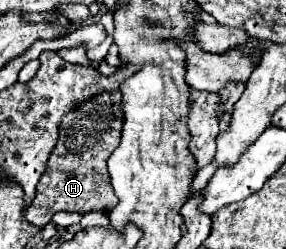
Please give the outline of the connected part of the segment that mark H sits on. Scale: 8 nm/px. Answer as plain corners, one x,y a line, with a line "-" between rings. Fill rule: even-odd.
105,92
97,98
91,98
83,102
77,110
65,114
61,126
59,126
59,142
51,152
51,158
47,162
47,170
41,176
37,184
37,194
31,206
27,208
25,216
35,226
45,226
51,222
51,216
65,210
65,212
103,212
109,214
113,206
117,204
117,196
111,188
109,174
107,174
107,158
117,148
119,136
121,136
121,116
117,112
117,104
121,100
121,92
-
111,114
113,118
105,122
105,130
97,130
99,134
87,134
83,136
83,120
101,118
-
89,144
89,146
87,146

